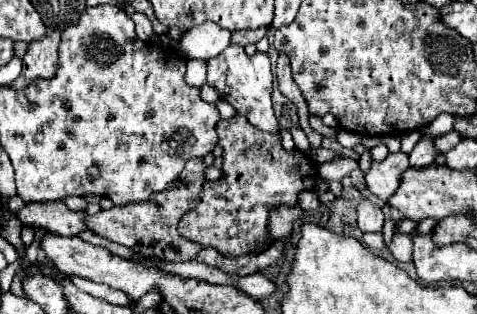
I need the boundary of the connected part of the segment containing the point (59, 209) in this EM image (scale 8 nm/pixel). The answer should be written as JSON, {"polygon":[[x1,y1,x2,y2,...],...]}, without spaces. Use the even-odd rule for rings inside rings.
{"polygon":[[61,201,59,203,27,203,17,217,31,227,43,227,47,231,65,235,65,237,79,237,85,227,85,211,69,211]]}

